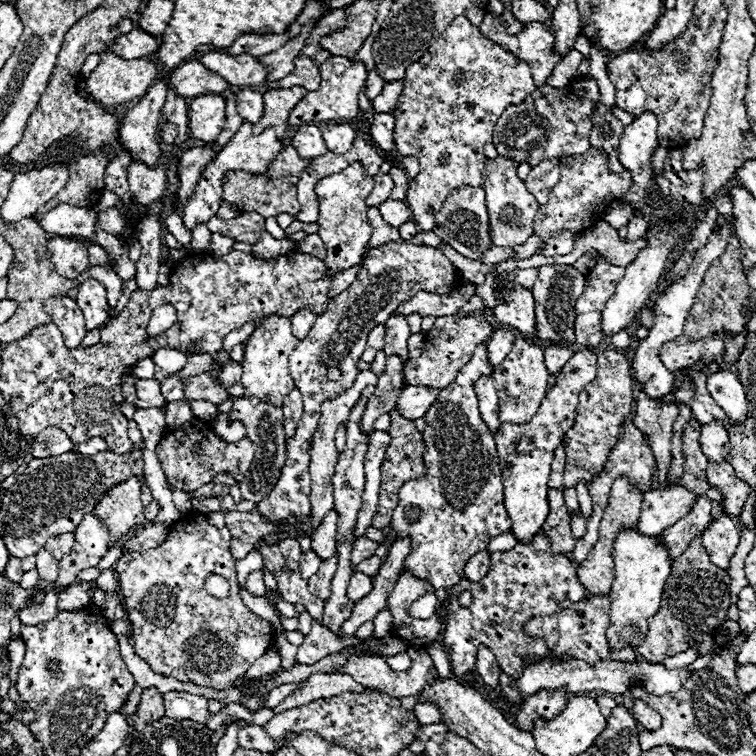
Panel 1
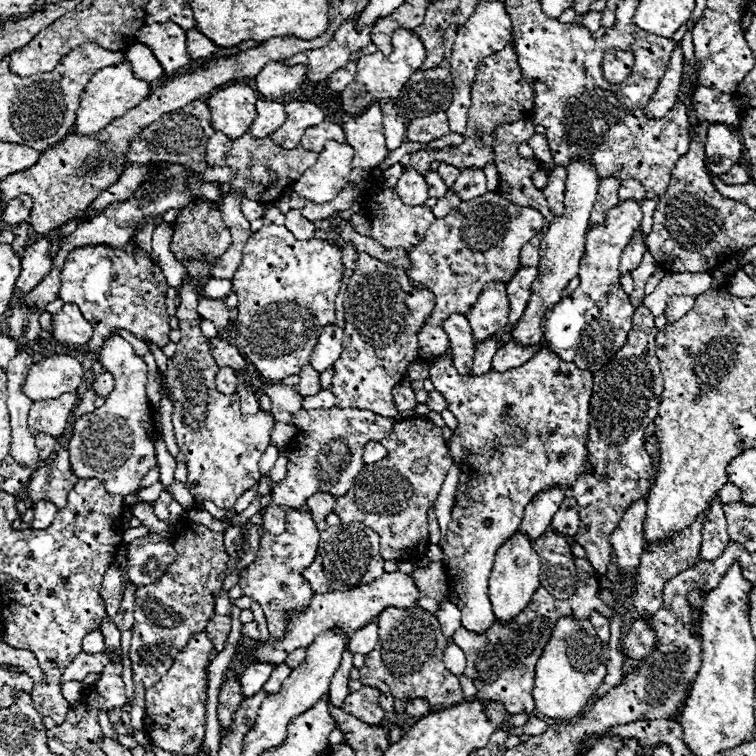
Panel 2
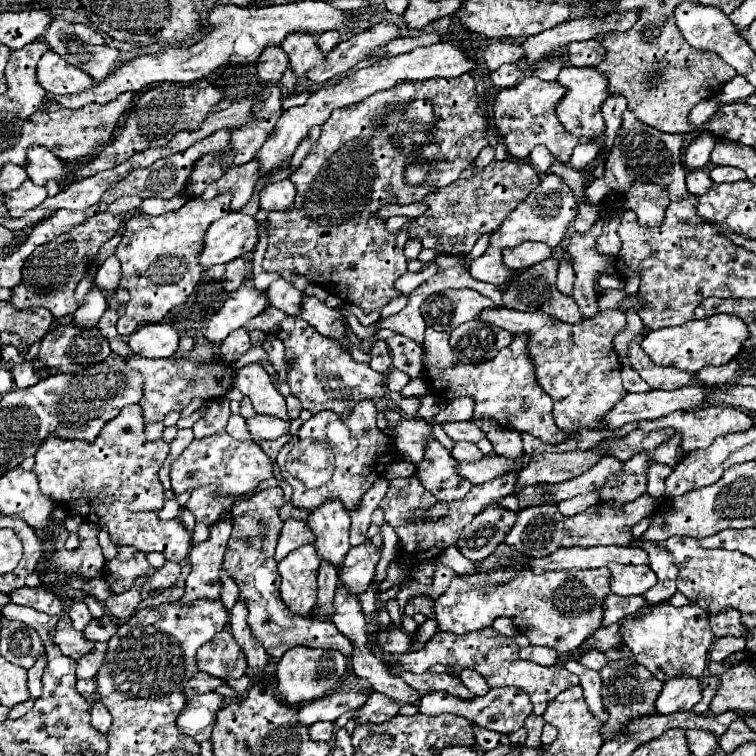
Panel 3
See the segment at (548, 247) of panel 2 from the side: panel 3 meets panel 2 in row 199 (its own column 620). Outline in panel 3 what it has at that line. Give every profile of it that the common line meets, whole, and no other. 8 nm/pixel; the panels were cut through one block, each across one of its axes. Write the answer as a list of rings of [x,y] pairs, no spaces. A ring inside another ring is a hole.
[[[610,564],[612,572],[612,592],[618,596],[634,596],[644,594],[656,584],[656,574],[650,566],[624,566],[624,564]]]

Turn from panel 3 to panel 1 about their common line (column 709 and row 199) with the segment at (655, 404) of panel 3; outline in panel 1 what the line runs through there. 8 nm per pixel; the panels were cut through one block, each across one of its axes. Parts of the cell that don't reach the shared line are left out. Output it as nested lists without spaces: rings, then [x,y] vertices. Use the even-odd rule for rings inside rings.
[[[388,198],[388,200],[384,200],[378,208],[380,208],[380,212],[382,212],[382,218],[384,218],[390,226],[396,226],[396,228],[402,226],[404,222],[408,222],[410,216],[412,216],[408,204],[402,202],[402,200],[392,200],[392,198]]]

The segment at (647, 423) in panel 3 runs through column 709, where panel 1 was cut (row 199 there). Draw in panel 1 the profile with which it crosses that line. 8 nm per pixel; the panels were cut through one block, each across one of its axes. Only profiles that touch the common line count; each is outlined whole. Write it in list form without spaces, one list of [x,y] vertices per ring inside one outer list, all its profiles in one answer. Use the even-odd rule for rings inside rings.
[[[464,16],[452,20],[452,24],[438,36],[436,44],[422,56],[422,60],[414,62],[404,76],[404,90],[398,100],[396,118],[396,152],[406,156],[418,156],[422,164],[422,172],[410,180],[406,202],[412,210],[412,220],[420,230],[430,232],[436,224],[434,216],[440,206],[446,202],[452,190],[460,186],[482,186],[486,182],[484,176],[484,146],[492,142],[492,132],[496,120],[510,104],[520,104],[530,92],[536,90],[536,84],[530,74],[530,66],[512,56],[508,50],[488,40],[476,26],[472,26]]]

